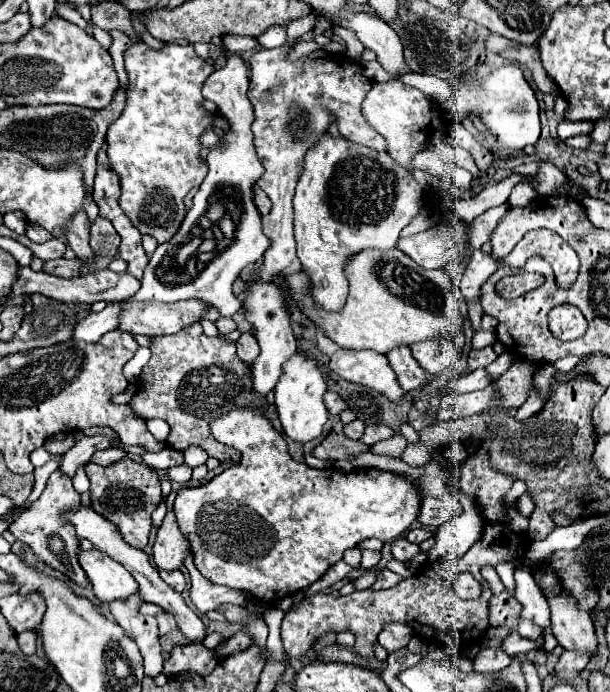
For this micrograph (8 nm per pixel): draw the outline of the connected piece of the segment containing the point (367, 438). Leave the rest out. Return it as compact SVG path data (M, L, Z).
M369 426L369 428L365 428L365 434L361 436L361 444L367 444L367 446L373 446L375 442L379 442L379 440L385 440L385 438L389 438L389 436L393 436L393 430L389 430L389 428L385 428L385 426Z

